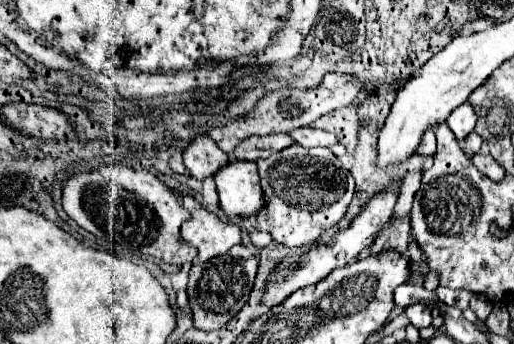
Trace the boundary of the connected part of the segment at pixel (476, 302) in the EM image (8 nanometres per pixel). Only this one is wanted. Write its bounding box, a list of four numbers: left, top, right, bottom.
[470,295,492,321]

